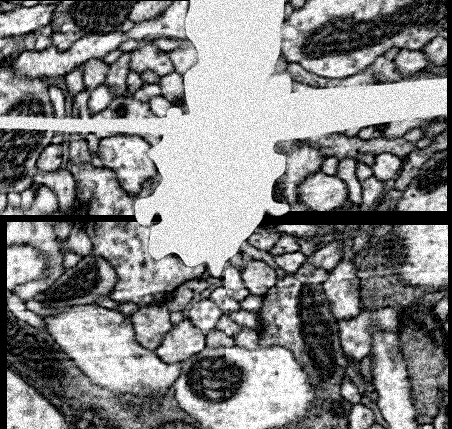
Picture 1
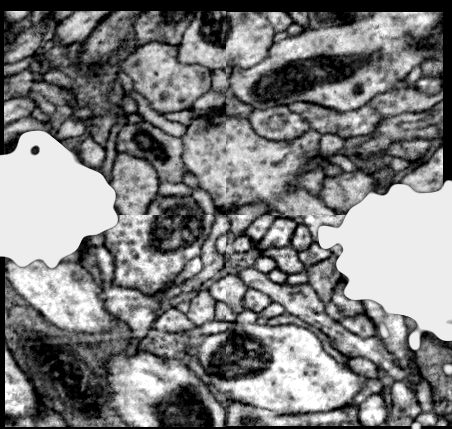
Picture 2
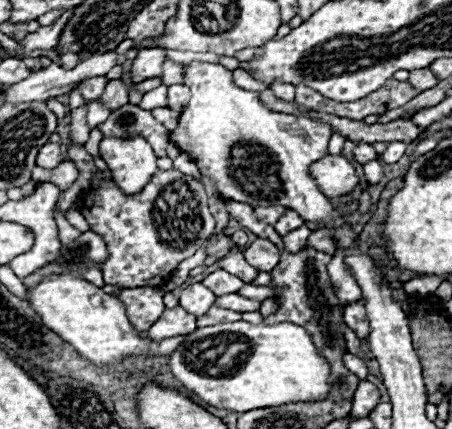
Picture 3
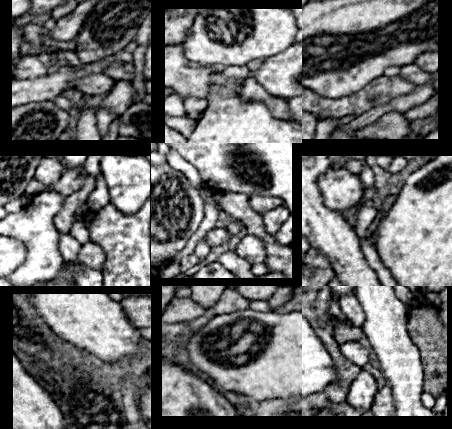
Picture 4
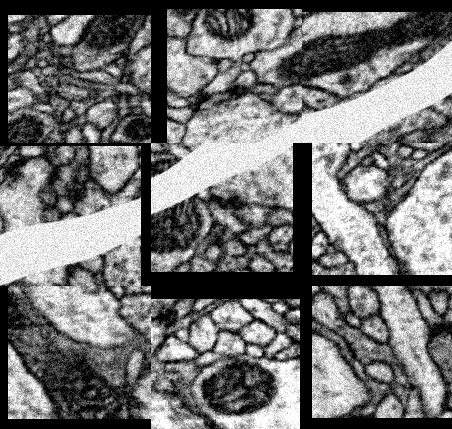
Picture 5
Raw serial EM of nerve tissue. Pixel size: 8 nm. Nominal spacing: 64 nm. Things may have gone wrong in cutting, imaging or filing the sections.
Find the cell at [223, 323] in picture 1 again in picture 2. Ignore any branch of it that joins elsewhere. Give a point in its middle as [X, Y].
[254, 300]

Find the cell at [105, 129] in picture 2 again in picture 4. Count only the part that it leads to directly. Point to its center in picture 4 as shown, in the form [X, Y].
[124, 95]

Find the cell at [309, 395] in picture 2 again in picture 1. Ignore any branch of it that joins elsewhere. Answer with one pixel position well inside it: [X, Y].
[273, 390]

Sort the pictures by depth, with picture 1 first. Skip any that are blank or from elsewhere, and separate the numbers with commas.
1, 3, 4, 5, 2

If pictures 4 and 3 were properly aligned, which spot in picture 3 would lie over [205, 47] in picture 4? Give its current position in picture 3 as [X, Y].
[191, 39]

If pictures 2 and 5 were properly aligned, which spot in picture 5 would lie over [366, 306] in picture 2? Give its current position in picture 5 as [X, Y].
[383, 312]

